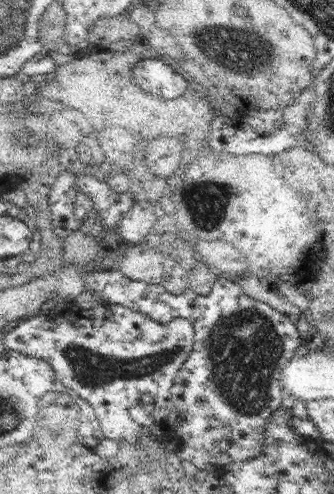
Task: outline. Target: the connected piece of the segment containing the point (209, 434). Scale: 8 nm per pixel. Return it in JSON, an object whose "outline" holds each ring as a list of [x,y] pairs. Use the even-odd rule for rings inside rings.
{"outline":[[[91,266],[84,275],[82,275],[82,278],[84,278],[84,284],[86,284],[86,290],[94,291],[94,293],[98,294],[100,298],[107,300],[109,304],[134,309],[147,315],[154,321],[157,321],[161,317],[170,317],[171,315],[173,318],[186,318],[192,322],[194,328],[194,347],[190,352],[190,357],[186,359],[186,363],[183,363],[182,367],[177,371],[170,391],[174,406],[176,406],[179,415],[182,415],[180,425],[178,425],[178,429],[176,429],[176,433],[179,435],[179,441],[181,441],[181,448],[178,451],[178,455],[182,460],[185,459],[186,461],[191,461],[199,470],[211,471],[211,469],[216,467],[215,470],[213,470],[213,473],[222,469],[223,466],[228,465],[228,463],[234,463],[234,461],[247,461],[260,455],[260,451],[262,451],[262,448],[260,447],[262,447],[262,439],[264,439],[264,429],[266,429],[266,426],[264,425],[266,425],[266,421],[268,421],[270,415],[272,415],[278,407],[281,407],[283,401],[282,389],[279,384],[279,379],[281,378],[280,371],[282,371],[282,368],[285,368],[284,365],[295,356],[296,349],[302,340],[298,333],[298,329],[296,328],[296,324],[294,324],[286,314],[282,314],[277,310],[274,310],[270,305],[244,294],[239,288],[237,280],[232,279],[231,277],[226,277],[221,273],[216,276],[217,280],[213,283],[211,292],[204,296],[196,294],[189,288],[179,295],[174,295],[165,290],[162,286],[158,285],[153,287],[142,280],[138,281],[126,278],[126,276],[118,271],[116,266]]]}

